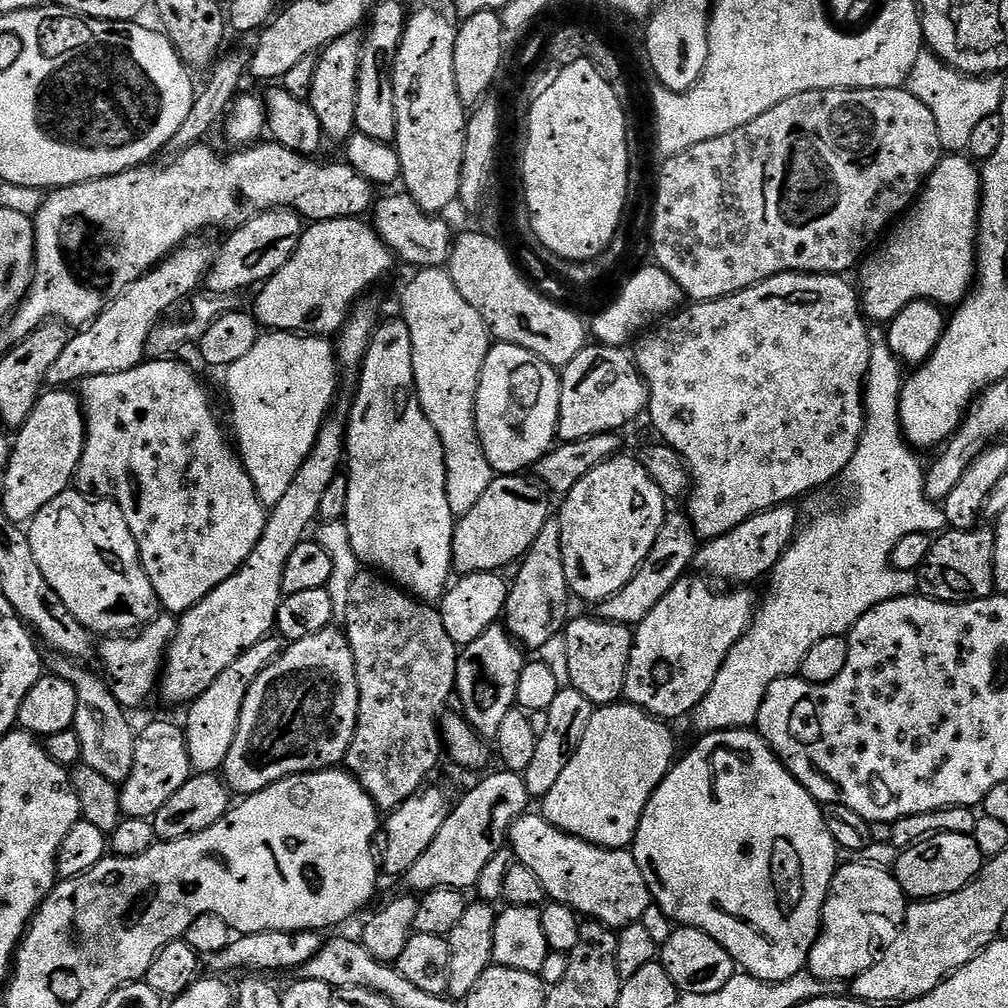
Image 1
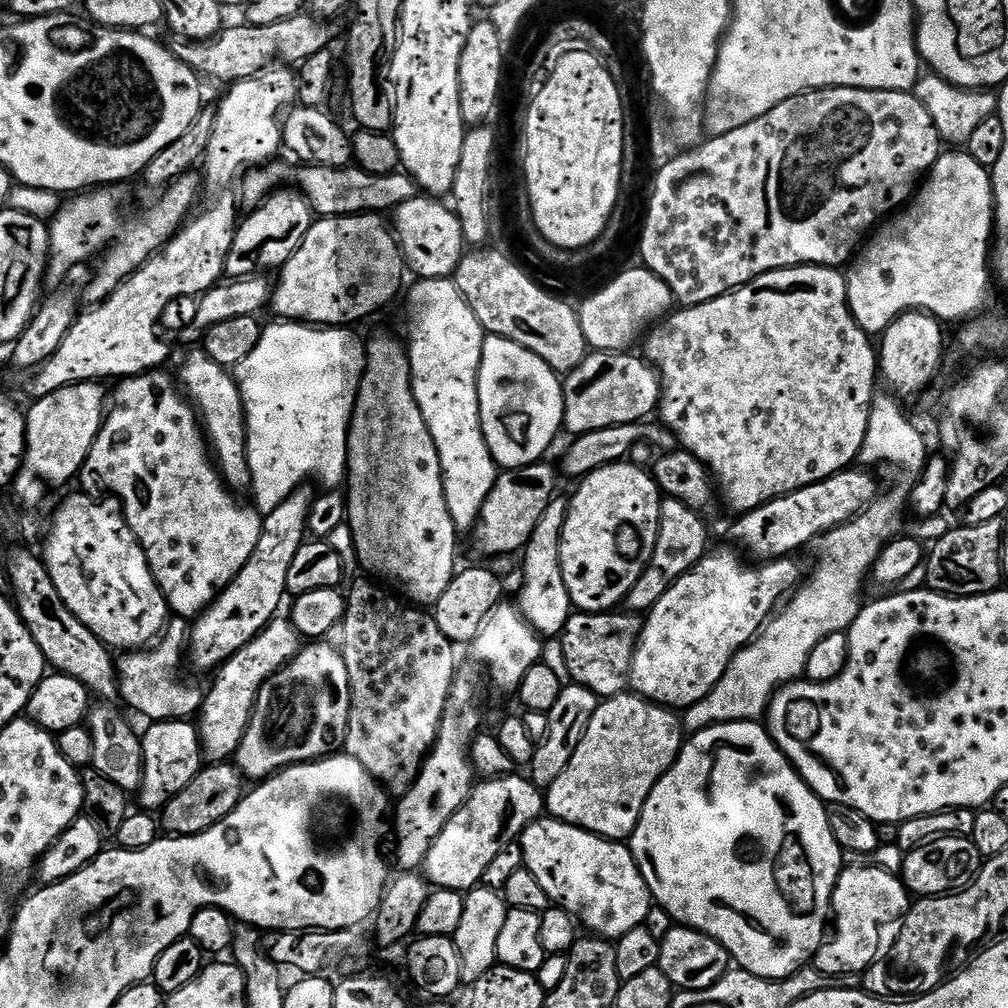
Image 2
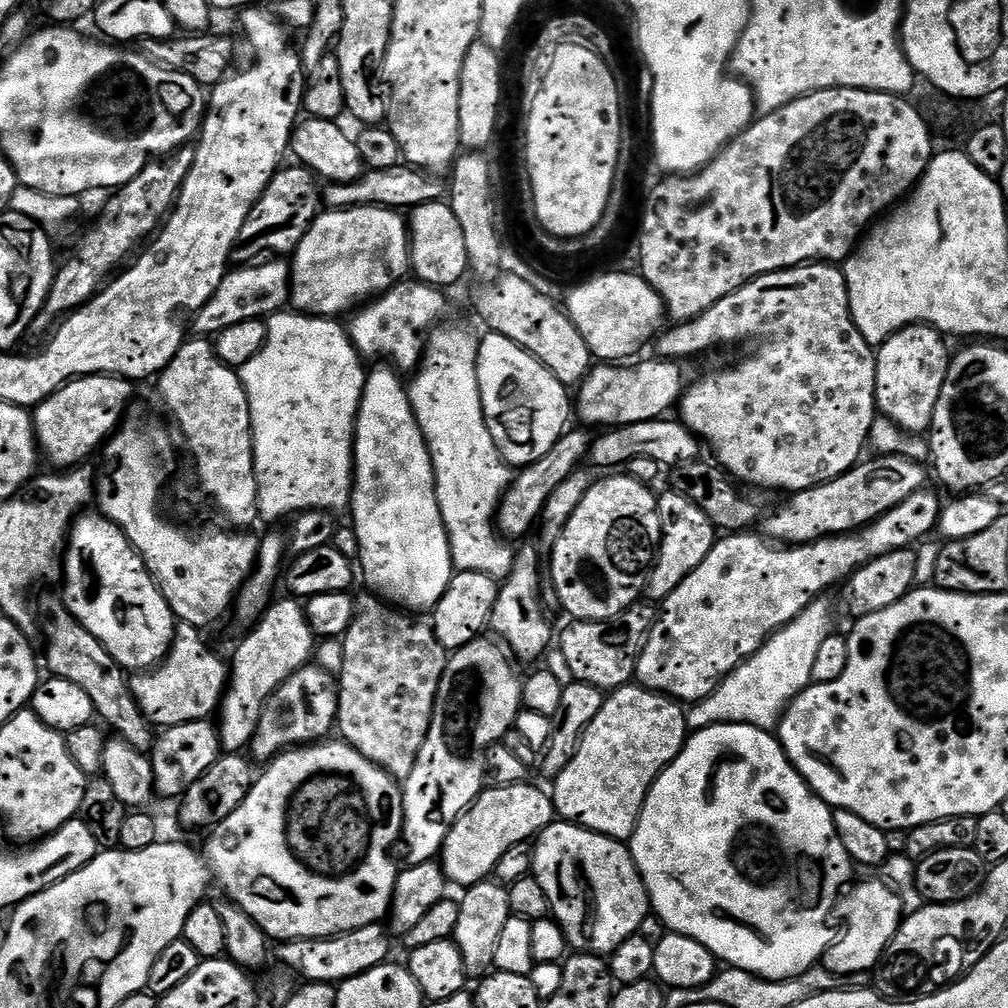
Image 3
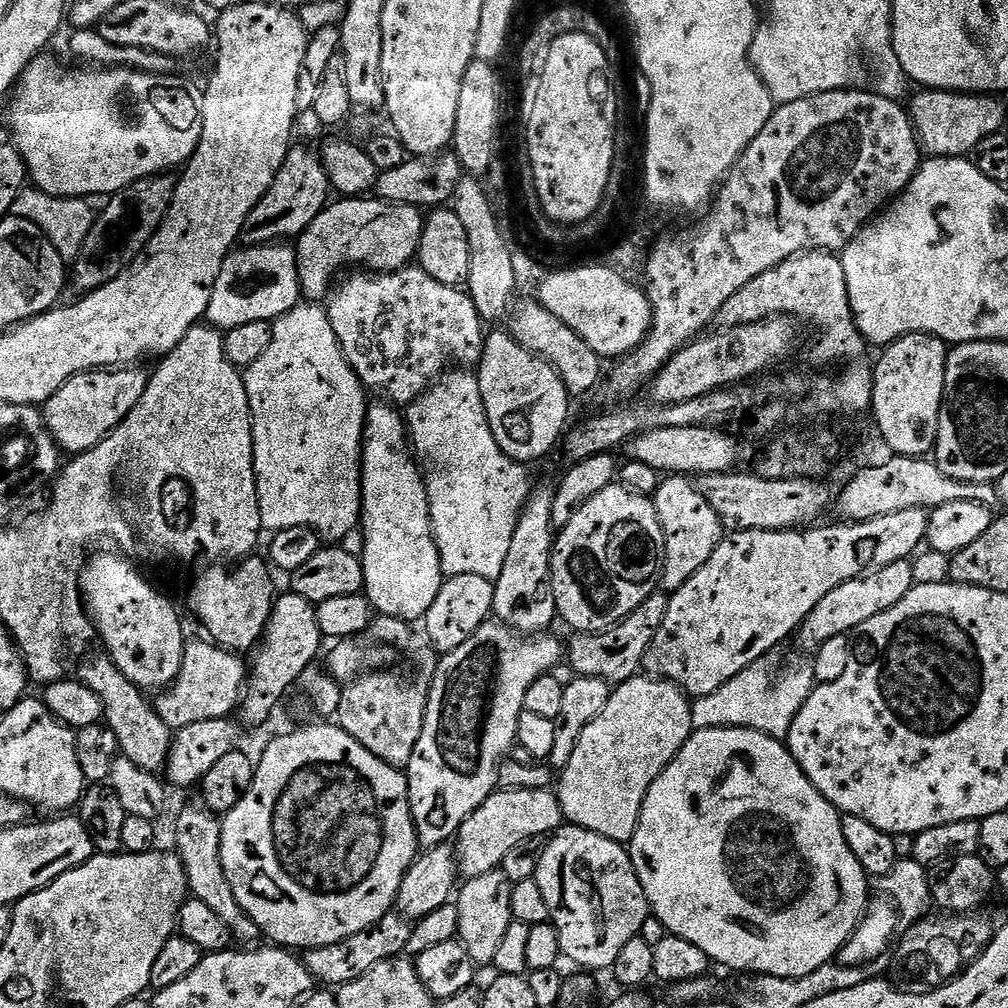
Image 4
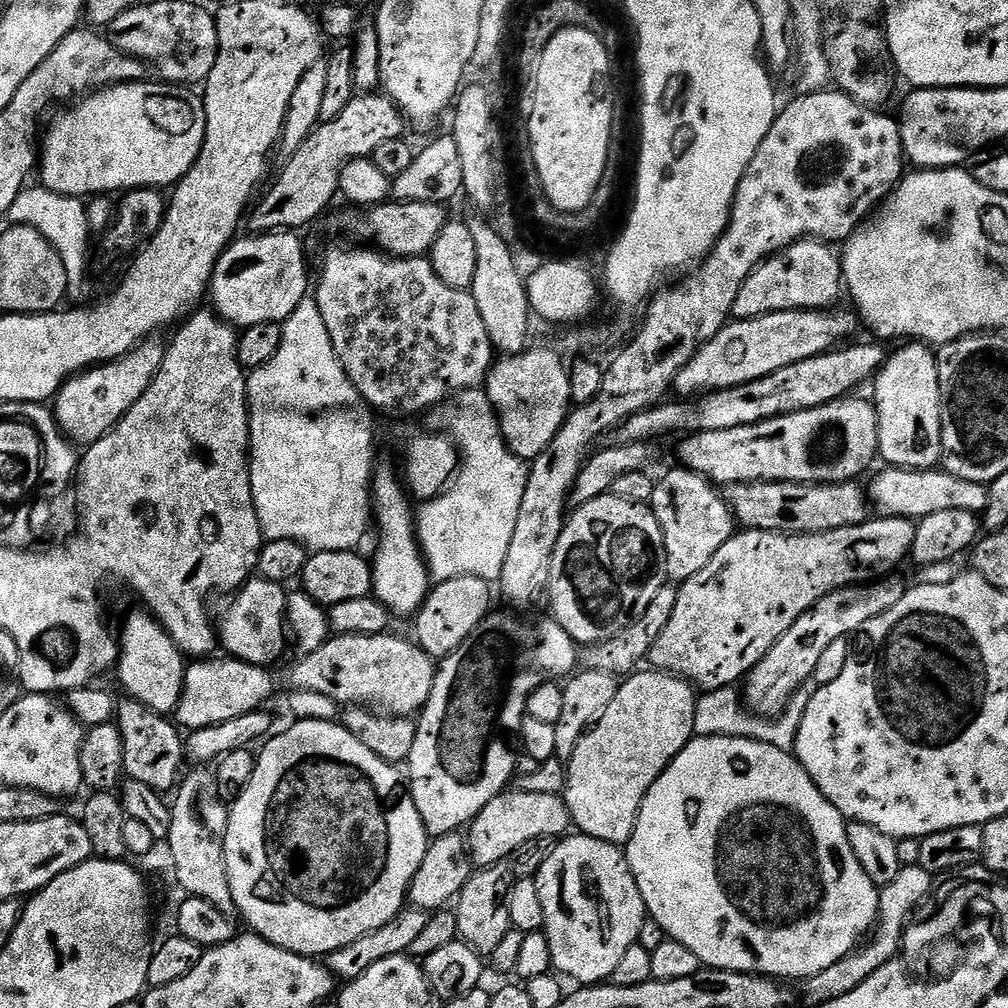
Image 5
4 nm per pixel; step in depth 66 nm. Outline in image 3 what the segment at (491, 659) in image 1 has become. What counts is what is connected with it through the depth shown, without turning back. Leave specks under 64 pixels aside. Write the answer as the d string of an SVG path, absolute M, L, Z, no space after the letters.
M528 544L521 552L515 553L512 569L500 584L500 593L494 602L490 621L491 631L497 632L495 635L507 645L517 661L540 660L554 644L552 624L544 617L546 605L542 599L542 583L540 584L540 556L536 553L537 545L533 544Z

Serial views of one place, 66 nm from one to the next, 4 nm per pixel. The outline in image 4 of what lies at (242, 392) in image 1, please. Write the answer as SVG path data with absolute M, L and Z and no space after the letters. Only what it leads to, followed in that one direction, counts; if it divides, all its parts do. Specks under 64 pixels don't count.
M301 302L295 308L291 308L285 316L279 316L272 324L270 347L262 354L262 358L258 358L258 362L243 369L242 375L252 411L254 474L256 475L258 506L262 514L262 529L270 530L269 533L275 534L288 527L307 526L315 528L325 541L344 542L344 539L355 528L357 531L360 524L360 450L364 443L364 417L366 415L364 395L366 395L366 389L354 374L350 362L346 362L346 358L342 354L340 343L334 334L334 326L328 320L327 311L319 303Z

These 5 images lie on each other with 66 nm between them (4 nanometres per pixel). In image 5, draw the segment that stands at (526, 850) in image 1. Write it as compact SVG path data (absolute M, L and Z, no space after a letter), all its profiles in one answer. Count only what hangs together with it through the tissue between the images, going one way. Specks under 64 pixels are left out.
M572 835L557 843L534 878L538 898L542 898L542 930L550 942L552 967L557 973L577 980L580 986L602 984L614 974L626 950L637 944L646 919L644 899L621 845Z

